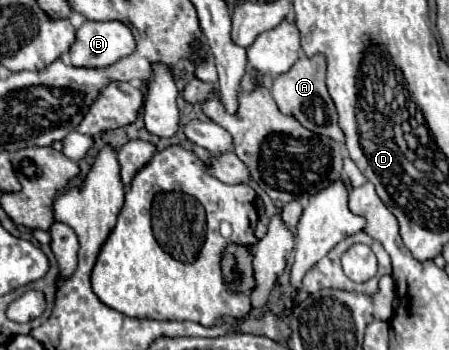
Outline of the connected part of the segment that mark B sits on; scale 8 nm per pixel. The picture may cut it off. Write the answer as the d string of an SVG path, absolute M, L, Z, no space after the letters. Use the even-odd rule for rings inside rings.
M86 21L76 31L76 43L70 47L74 67L102 69L128 57L136 49L132 31L120 21Z

